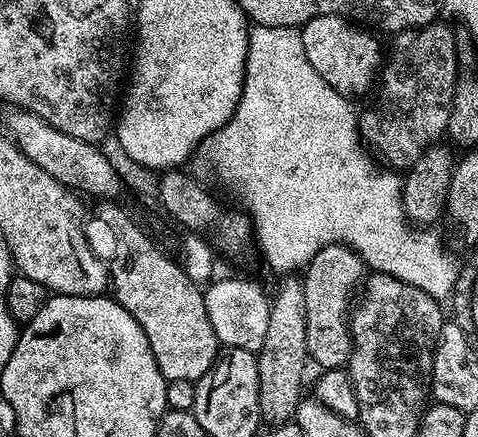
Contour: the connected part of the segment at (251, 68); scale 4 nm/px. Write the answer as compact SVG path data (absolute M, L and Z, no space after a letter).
M254 25L250 30L250 42L248 43L248 55L246 56L246 78L244 87L240 95L240 103L234 118L223 127L217 129L212 135L208 135L196 150L196 161L202 165L207 165L220 180L226 185L231 185L236 192L242 196L244 204L250 208L250 213L254 216L254 227L252 223L252 233L258 239L258 245L262 248L262 257L266 260L266 265L277 275L294 275L305 270L306 265L324 247L329 245L343 244L349 245L359 257L362 258L363 266L367 270L375 273L387 273L428 295L445 299L454 289L454 284L458 281L458 269L454 266L454 257L446 250L446 245L442 242L442 237L430 227L415 231L406 220L406 212L402 206L402 183L403 178L397 172L386 167L379 167L375 158L368 152L364 144L364 138L358 132L359 110L354 109L355 102L346 97L340 91L332 88L325 79L308 63L308 55L304 55L304 43L301 32L297 28L285 29L284 27L264 27Z

